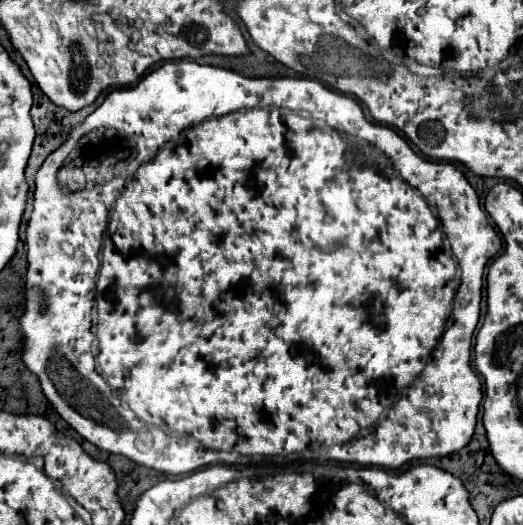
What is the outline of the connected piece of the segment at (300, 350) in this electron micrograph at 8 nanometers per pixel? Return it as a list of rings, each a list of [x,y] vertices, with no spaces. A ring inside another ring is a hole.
[[[180,60],[173,62],[165,62],[164,65],[156,70],[152,70],[148,76],[144,76],[136,86],[128,86],[128,88],[118,88],[118,90],[112,90],[106,100],[102,102],[100,108],[96,108],[86,120],[82,126],[74,128],[70,138],[58,148],[54,150],[46,162],[42,164],[42,168],[38,170],[36,174],[36,194],[34,194],[33,202],[33,212],[30,216],[30,222],[28,222],[28,272],[26,272],[26,312],[20,320],[22,324],[22,334],[24,334],[24,356],[22,360],[26,362],[28,370],[34,372],[38,378],[40,378],[40,384],[42,384],[42,390],[46,394],[46,398],[54,404],[56,412],[82,436],[86,438],[88,442],[96,444],[98,448],[106,450],[106,452],[112,452],[112,454],[120,454],[120,456],[126,456],[130,460],[134,460],[136,464],[140,466],[148,466],[152,470],[158,470],[158,472],[166,472],[166,474],[188,474],[188,472],[194,472],[198,468],[204,468],[204,466],[210,466],[210,464],[254,464],[256,458],[266,458],[266,456],[288,456],[288,454],[298,454],[298,452],[304,452],[304,450],[312,450],[310,458],[312,460],[338,460],[338,462],[354,462],[354,464],[362,464],[362,466],[380,466],[380,468],[400,468],[404,466],[406,462],[410,460],[424,460],[424,458],[434,458],[434,456],[448,456],[452,452],[458,452],[460,448],[464,448],[470,438],[474,436],[474,428],[476,428],[476,416],[478,416],[478,406],[482,402],[482,384],[478,380],[478,376],[474,374],[474,370],[470,368],[470,346],[472,346],[472,334],[474,334],[474,328],[480,320],[480,302],[482,302],[482,278],[484,278],[484,268],[488,264],[488,260],[492,260],[500,248],[502,248],[502,240],[500,236],[496,234],[496,230],[488,224],[488,218],[486,218],[486,212],[480,208],[480,200],[478,200],[478,194],[474,192],[474,188],[468,184],[468,180],[464,178],[464,174],[454,166],[452,162],[430,162],[430,160],[424,160],[422,156],[418,156],[410,146],[408,142],[396,134],[396,130],[384,126],[384,124],[378,124],[378,122],[370,122],[360,104],[350,98],[350,96],[344,96],[344,94],[338,94],[334,90],[330,90],[328,86],[324,86],[320,80],[312,80],[312,78],[246,78],[238,72],[232,72],[232,70],[224,70],[224,68],[218,68],[218,66],[211,66],[206,64],[198,64],[194,60]],[[114,142],[124,142],[128,146],[134,146],[134,156],[130,158],[130,164],[126,164],[118,174],[114,172],[112,168],[112,162],[108,162],[108,152],[112,152],[112,146]],[[64,160],[76,160],[78,166],[84,168],[84,174],[86,174],[86,188],[80,190],[80,192],[74,192],[74,194],[62,194],[60,188],[56,186],[56,172],[60,170],[60,166],[64,164]],[[456,262],[460,267],[460,283],[458,286],[458,278],[456,278]],[[452,302],[454,302],[454,322],[452,326],[446,330],[450,318],[452,318]],[[92,306],[96,308],[96,336],[98,336],[98,356],[94,360],[94,354],[92,354],[92,342],[94,342],[94,336],[90,332],[92,328]],[[394,384],[398,384],[398,396],[406,394],[388,410],[388,416],[378,424],[374,426],[372,430],[364,430],[364,434],[360,434],[360,428],[368,428],[372,424],[376,424],[376,420],[380,418],[380,414],[384,412],[384,406],[382,406],[382,392],[386,390],[392,390]]]

